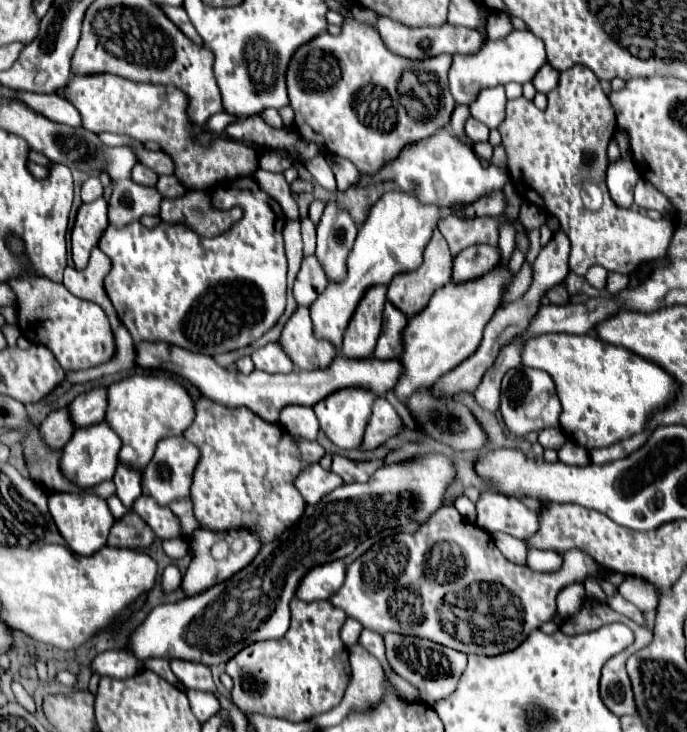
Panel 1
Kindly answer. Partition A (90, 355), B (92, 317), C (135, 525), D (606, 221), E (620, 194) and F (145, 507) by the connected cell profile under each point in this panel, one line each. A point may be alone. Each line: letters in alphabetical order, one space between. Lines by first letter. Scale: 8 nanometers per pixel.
A B
C
D
E
F

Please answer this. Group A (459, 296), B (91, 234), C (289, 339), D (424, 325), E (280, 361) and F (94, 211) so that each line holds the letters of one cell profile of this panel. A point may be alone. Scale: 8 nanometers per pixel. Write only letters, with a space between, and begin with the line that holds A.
A D
B F
C
E

